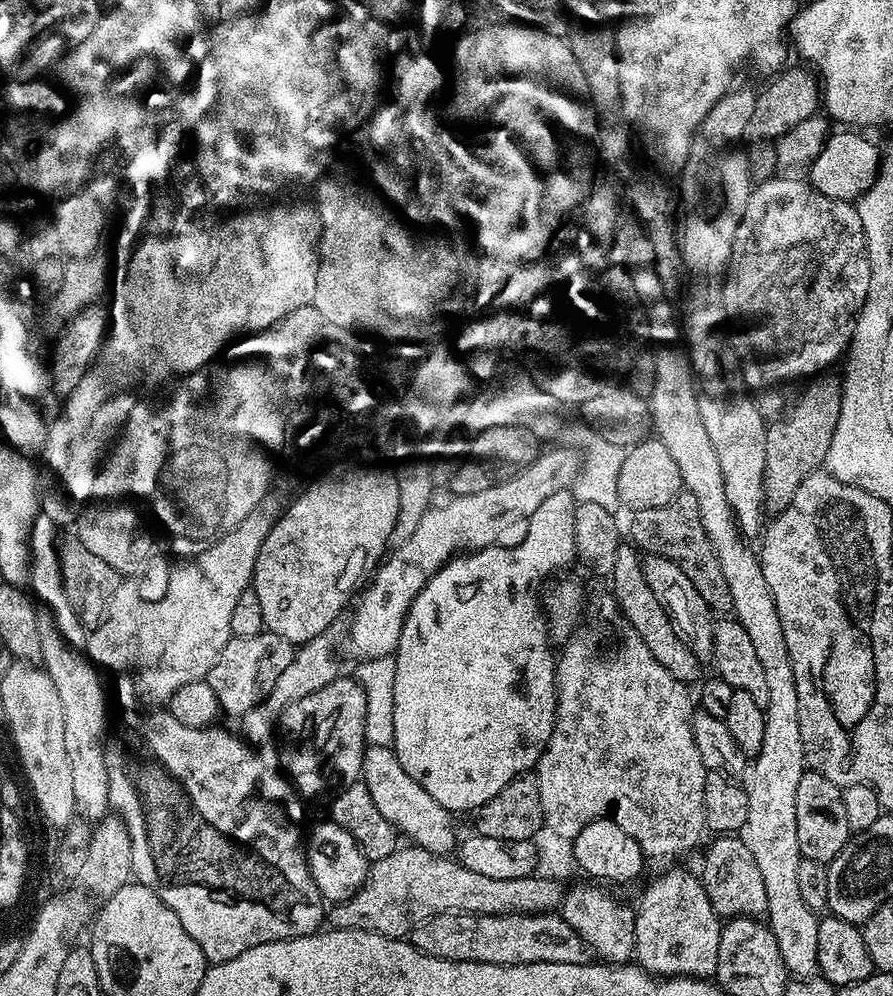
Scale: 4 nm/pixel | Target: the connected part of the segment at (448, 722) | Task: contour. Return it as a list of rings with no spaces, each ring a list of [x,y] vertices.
[[[570,518],[556,520],[552,528],[536,532],[528,528],[524,536],[523,544],[516,544],[513,548],[496,546],[487,554],[464,554],[442,565],[414,598],[404,619],[402,634],[398,638],[398,646],[394,653],[396,669],[393,672],[394,732],[391,749],[396,753],[398,762],[410,778],[414,778],[414,781],[418,782],[418,785],[422,786],[435,802],[440,803],[452,814],[468,811],[471,813],[481,808],[486,802],[490,802],[490,798],[494,798],[494,794],[498,794],[498,790],[502,790],[502,786],[506,786],[518,776],[531,773],[536,763],[540,761],[541,754],[546,750],[550,742],[550,734],[554,730],[557,657],[554,652],[552,656],[550,625],[538,603],[538,592],[536,596],[535,588],[547,576],[555,577],[560,574],[555,572],[562,571],[568,563],[576,560],[574,522]]]

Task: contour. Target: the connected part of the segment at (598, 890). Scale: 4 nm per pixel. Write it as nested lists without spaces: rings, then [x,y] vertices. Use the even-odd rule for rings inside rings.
[[[592,886],[596,888],[576,888],[565,891],[564,899],[558,909],[559,915],[563,916],[570,927],[576,931],[586,942],[586,946],[591,948],[593,953],[601,961],[610,964],[627,964],[633,959],[636,950],[636,939],[634,938],[634,922],[636,921],[636,908],[633,905],[623,904],[620,900],[615,900],[609,889],[604,886]]]

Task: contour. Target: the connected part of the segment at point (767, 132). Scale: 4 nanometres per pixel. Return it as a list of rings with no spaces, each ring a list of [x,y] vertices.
[[[785,67],[764,89],[759,89],[754,102],[754,114],[744,131],[744,139],[748,150],[748,171],[752,173],[753,181],[771,180],[776,176],[778,150],[776,140],[802,122],[802,118],[817,115],[822,104],[822,85],[815,73],[807,67]]]

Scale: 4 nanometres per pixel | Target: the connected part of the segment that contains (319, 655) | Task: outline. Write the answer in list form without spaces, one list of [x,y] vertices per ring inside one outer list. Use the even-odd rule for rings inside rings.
[[[329,630],[308,640],[302,646],[307,653],[306,657],[303,659],[293,658],[290,666],[286,666],[286,670],[282,670],[278,682],[274,682],[274,690],[270,690],[268,697],[261,704],[255,704],[246,715],[239,717],[240,729],[238,729],[238,732],[247,743],[253,746],[267,745],[269,743],[268,739],[274,736],[274,729],[277,727],[280,715],[283,714],[287,704],[320,690],[339,677],[340,672],[338,672],[334,652],[335,646],[336,648],[338,646],[338,638],[336,640],[333,634],[334,632]]]

